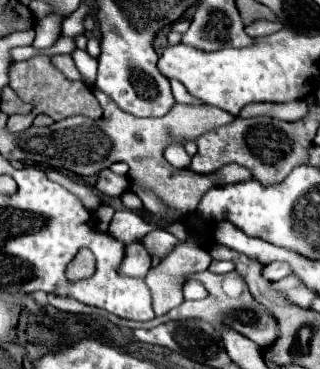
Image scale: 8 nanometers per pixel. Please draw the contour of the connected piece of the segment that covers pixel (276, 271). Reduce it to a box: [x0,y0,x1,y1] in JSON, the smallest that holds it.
[264,262,292,281]

